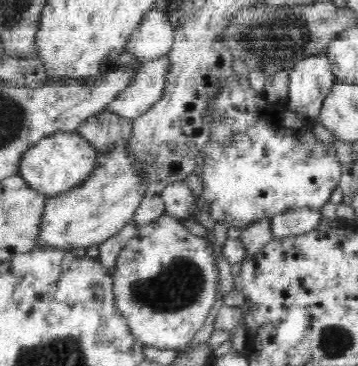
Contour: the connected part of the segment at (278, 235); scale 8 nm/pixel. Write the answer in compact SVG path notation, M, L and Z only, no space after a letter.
M309 207L285 210L271 219L271 236L274 239L294 238L308 234L322 221L320 210Z

